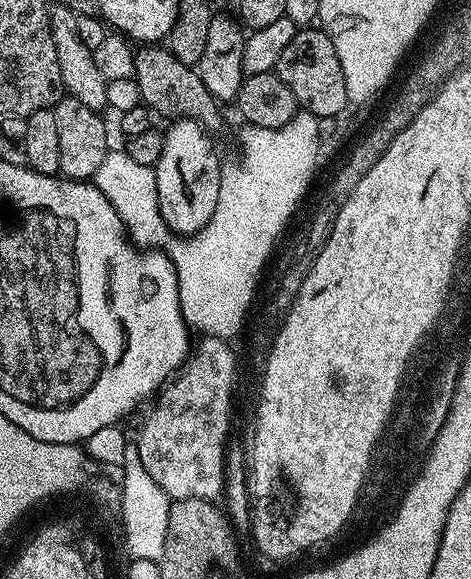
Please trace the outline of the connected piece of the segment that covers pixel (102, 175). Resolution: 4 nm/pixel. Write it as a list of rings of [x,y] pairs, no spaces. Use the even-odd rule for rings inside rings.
[[[108,150],[102,166],[94,175],[96,185],[107,191],[112,181],[116,181],[122,188],[108,194],[108,200],[113,203],[126,232],[131,236],[132,242],[143,249],[165,249],[173,240],[171,230],[165,224],[159,209],[159,196],[156,191],[156,175],[154,168],[133,163],[125,151]]]

